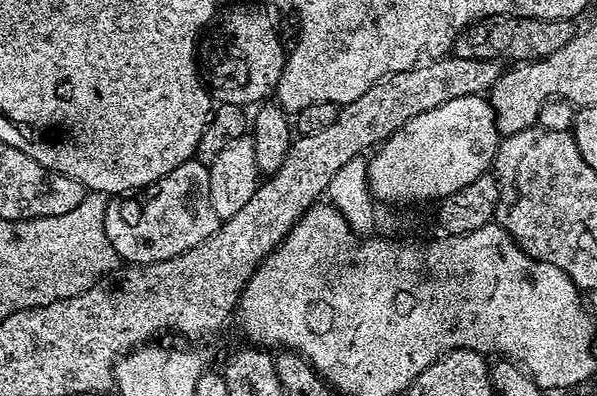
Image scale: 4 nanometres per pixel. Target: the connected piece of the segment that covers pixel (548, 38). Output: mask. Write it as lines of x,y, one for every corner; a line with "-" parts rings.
486,16
476,24
470,24
458,34
453,43
452,55
472,60
495,60
506,62
528,62
542,60
555,50
563,50
567,42
577,35
579,28
573,20
540,20
526,16

